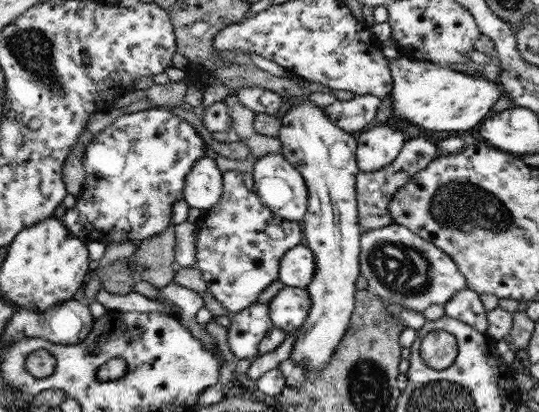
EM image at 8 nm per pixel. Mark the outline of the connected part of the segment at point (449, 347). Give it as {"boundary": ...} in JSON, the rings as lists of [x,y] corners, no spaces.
{"boundary":[[[445,331],[426,334],[420,344],[420,357],[427,366],[435,370],[451,367],[457,355],[458,342],[452,334]]]}

